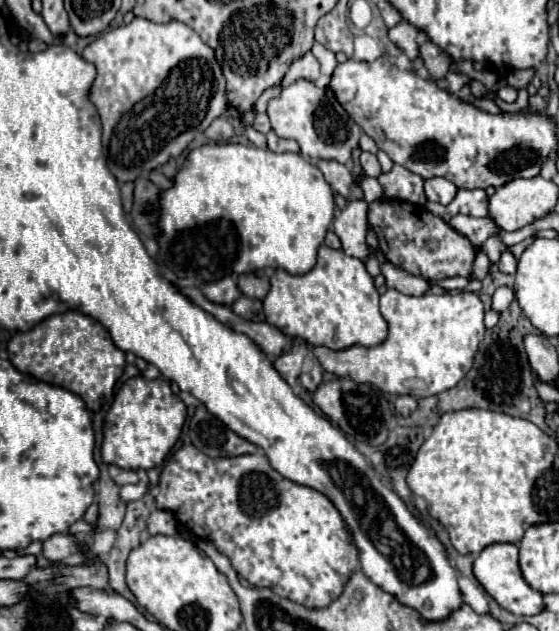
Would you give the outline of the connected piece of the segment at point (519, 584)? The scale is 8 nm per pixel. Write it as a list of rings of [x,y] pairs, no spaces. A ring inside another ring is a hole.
[[[493,543],[485,547],[473,563],[473,575],[485,591],[507,611],[515,615],[537,615],[543,611],[543,595],[529,587],[519,567],[519,547],[515,543]]]

